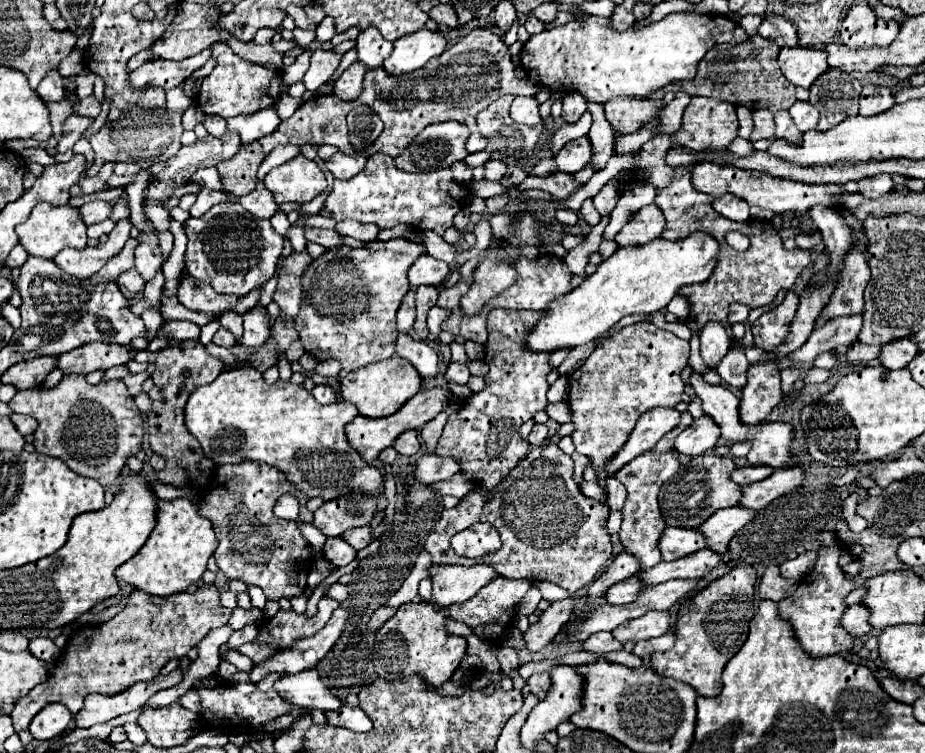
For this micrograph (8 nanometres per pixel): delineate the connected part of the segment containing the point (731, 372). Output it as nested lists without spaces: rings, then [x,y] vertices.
[[[731,348],[721,360],[721,364],[717,366],[717,372],[725,384],[741,390],[747,384],[747,368],[749,368],[749,362],[745,354],[737,348]]]

